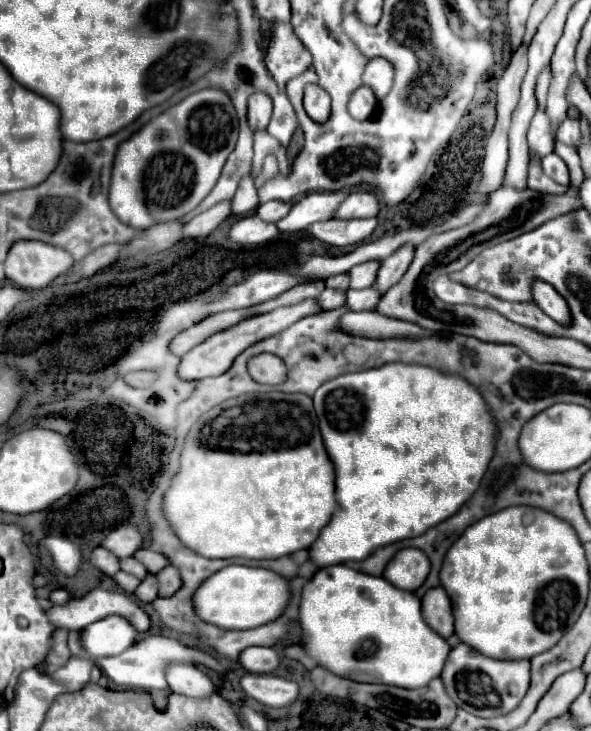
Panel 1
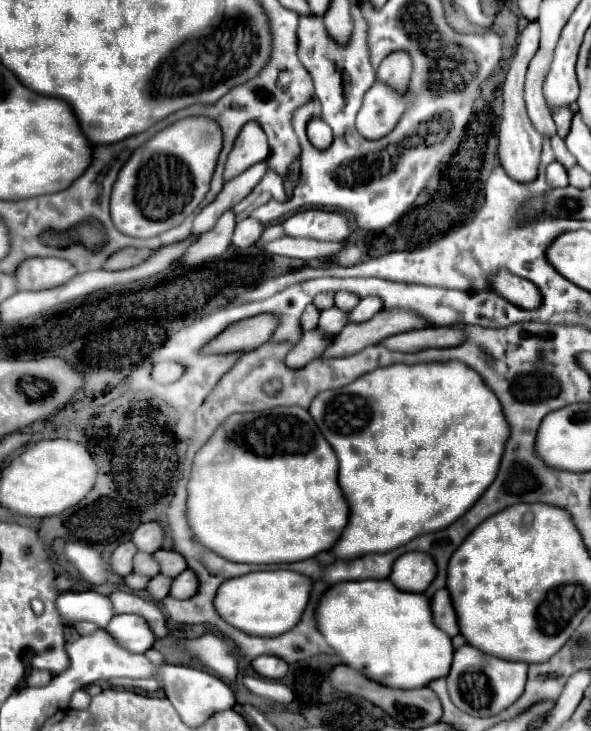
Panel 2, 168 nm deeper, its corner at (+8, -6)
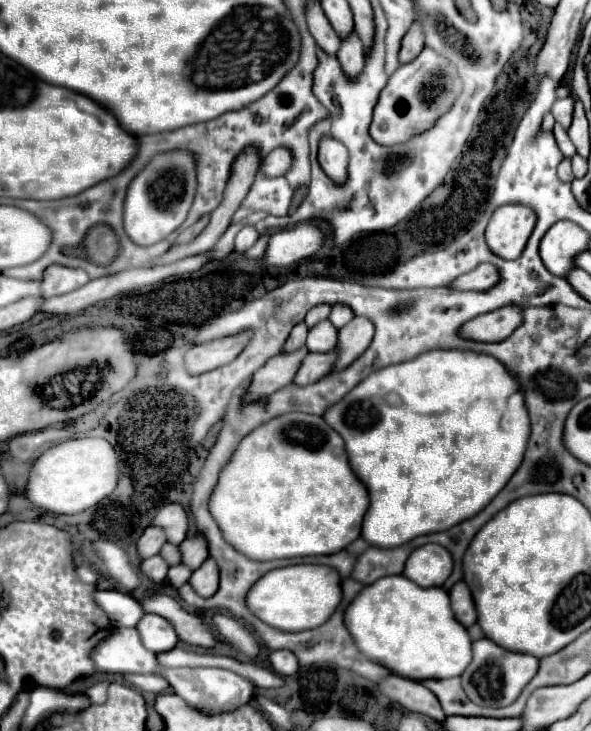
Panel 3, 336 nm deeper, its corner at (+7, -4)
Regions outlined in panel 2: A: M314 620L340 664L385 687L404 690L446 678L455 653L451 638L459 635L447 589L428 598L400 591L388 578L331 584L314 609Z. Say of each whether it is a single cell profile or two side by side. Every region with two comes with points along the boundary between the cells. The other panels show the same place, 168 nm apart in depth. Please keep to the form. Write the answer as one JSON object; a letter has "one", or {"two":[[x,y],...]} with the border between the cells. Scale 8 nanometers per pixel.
{"A":{"two":[[431,598],[429,606],[432,621],[450,638]]}}

